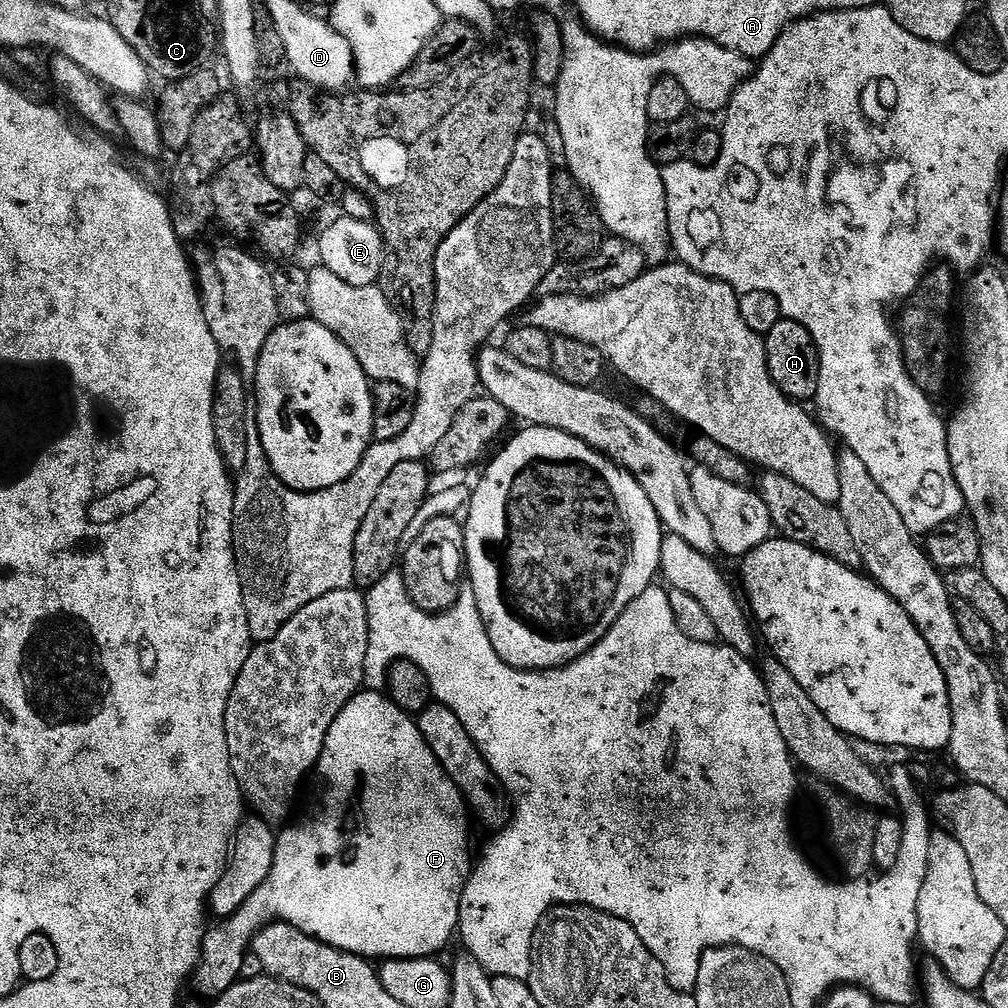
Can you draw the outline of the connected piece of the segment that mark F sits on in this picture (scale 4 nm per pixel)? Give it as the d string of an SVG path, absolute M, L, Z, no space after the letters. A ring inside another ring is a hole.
M361 690L346 702L346 706L334 718L334 726L330 726L330 734L326 734L326 742L322 746L320 761L316 763L314 777L320 785L316 788L316 805L308 812L308 817L297 828L285 827L276 838L276 853L270 874L250 898L237 910L234 915L221 919L217 928L209 927L204 933L204 945L200 947L200 961L196 964L194 985L200 996L215 998L226 990L230 990L237 980L241 979L240 971L244 960L250 955L252 939L271 923L272 918L277 918L285 924L293 924L298 930L310 934L314 939L349 952L355 956L363 956L369 962L383 962L386 960L405 960L418 958L426 960L435 957L448 943L452 936L457 935L460 927L460 903L464 893L464 884L472 875L474 867L474 852L468 845L468 820L470 809L464 802L464 795L460 788L446 774L446 770L438 762L434 750L420 733L419 723L409 713L402 711L393 700L380 690Z

